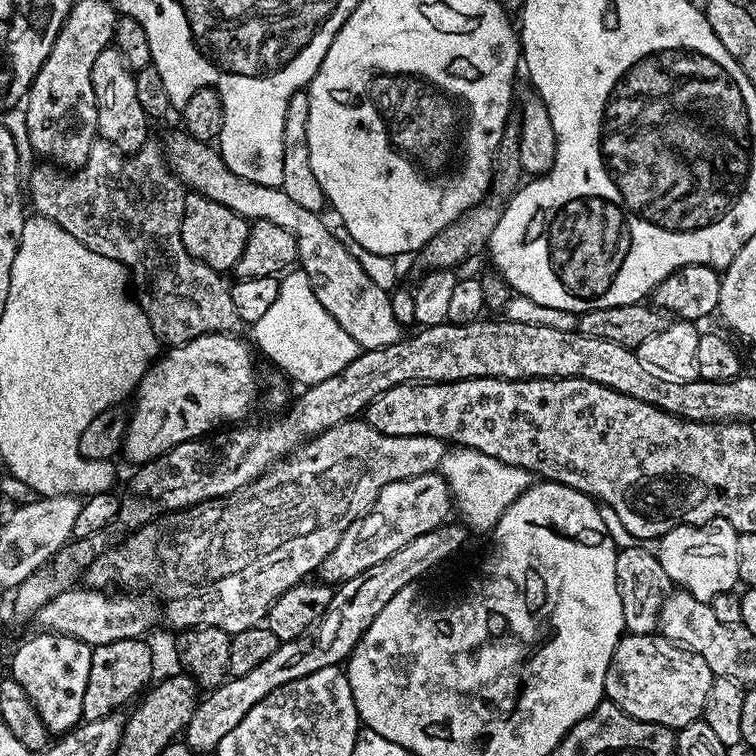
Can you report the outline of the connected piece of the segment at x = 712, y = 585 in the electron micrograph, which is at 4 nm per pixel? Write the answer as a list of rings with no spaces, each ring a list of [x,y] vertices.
[[[726,519],[706,524],[683,524],[660,537],[654,551],[662,570],[677,589],[689,592],[699,601],[711,603],[718,594],[733,591],[740,582],[740,533]]]

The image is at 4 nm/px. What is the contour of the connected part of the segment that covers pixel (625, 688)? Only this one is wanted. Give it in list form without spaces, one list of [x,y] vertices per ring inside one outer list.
[[[625,634],[614,650],[614,658],[610,658],[604,695],[630,714],[630,718],[679,730],[703,717],[712,677],[710,666],[698,654],[670,642],[665,636]]]

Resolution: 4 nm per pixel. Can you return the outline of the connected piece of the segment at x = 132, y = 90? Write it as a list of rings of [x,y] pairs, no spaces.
[[[114,46],[102,50],[92,67],[94,82],[94,98],[98,106],[98,122],[96,131],[99,139],[110,142],[117,150],[131,154],[139,150],[143,144],[149,143],[148,127],[150,121],[146,110],[138,102],[138,90],[134,86],[136,72],[128,67],[126,58]]]

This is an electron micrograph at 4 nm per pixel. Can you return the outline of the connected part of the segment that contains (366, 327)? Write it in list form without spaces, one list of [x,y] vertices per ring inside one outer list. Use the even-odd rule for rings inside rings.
[[[177,130],[177,132],[170,133],[168,137],[163,137],[162,143],[167,162],[185,189],[200,192],[214,202],[222,202],[222,206],[234,210],[234,214],[244,217],[249,222],[265,220],[282,226],[282,230],[290,230],[296,243],[298,268],[309,276],[314,296],[318,298],[319,302],[322,302],[322,306],[326,308],[326,313],[330,314],[330,317],[334,318],[339,326],[342,326],[342,330],[346,330],[346,333],[354,338],[361,350],[390,346],[402,339],[402,325],[394,318],[389,289],[383,288],[374,282],[370,275],[366,274],[366,270],[362,268],[358,258],[351,252],[349,245],[345,241],[339,240],[333,229],[320,221],[321,217],[317,213],[297,206],[281,187],[258,186],[256,182],[246,182],[246,178],[238,178],[238,174],[234,174],[234,170],[230,170],[230,166],[226,166],[219,151],[211,143],[196,140],[183,130]]]

